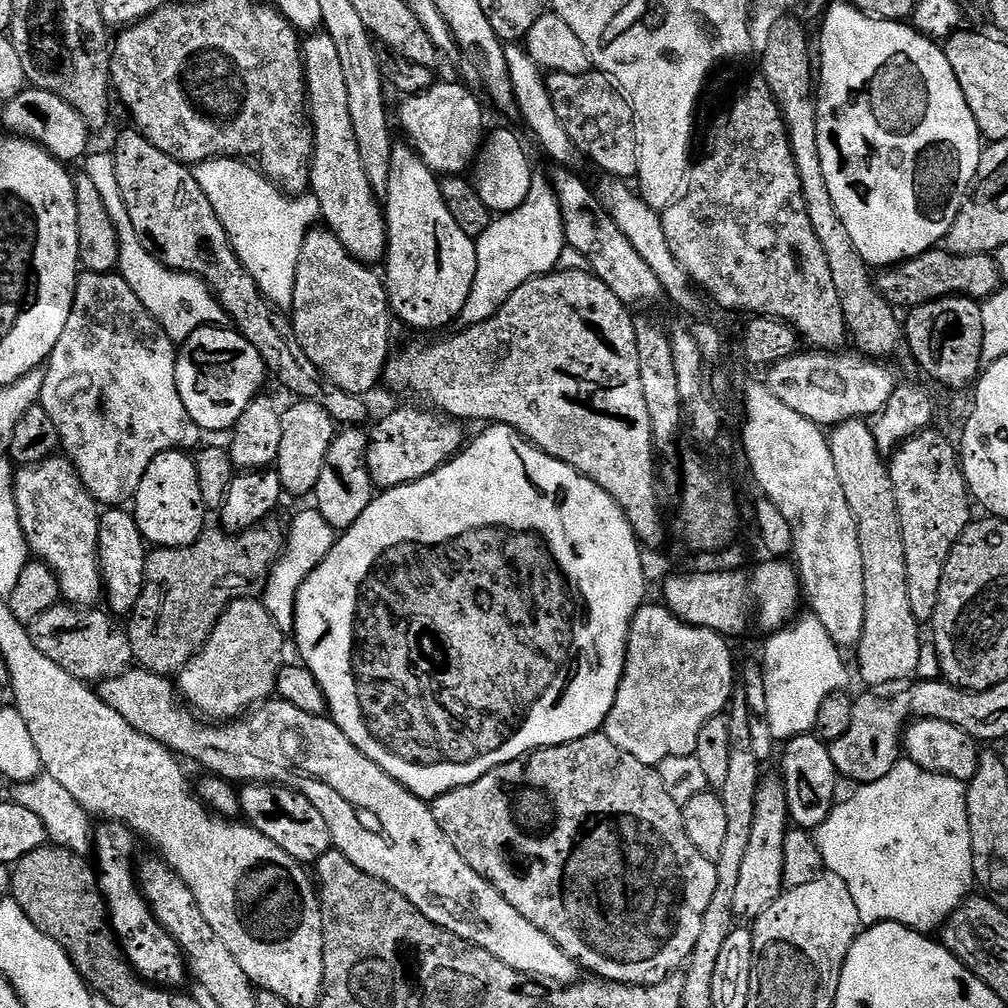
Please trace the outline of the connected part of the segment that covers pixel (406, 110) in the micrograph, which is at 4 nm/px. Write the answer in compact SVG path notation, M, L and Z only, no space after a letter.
M438 82L436 85L433 86L430 90L426 90L422 94L418 94L417 96L406 96L403 97L399 101L400 104L400 124L398 120L398 128L405 132L407 143L411 144L413 148L415 148L417 154L419 154L422 159L426 162L426 166L431 168L433 172L439 174L441 177L446 176L458 176L468 171L475 165L476 156L480 152L480 145L484 143L486 139L486 127L484 128L484 112L480 109L480 104L476 101L476 96L474 93L471 92L468 88L463 88L460 84L444 84L444 82Z

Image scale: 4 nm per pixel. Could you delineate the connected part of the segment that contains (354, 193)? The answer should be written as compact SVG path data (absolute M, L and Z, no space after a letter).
M312 34L303 41L302 51L304 76L308 79L308 114L312 121L312 137L316 147L312 152L311 195L318 198L320 215L328 231L336 235L338 242L346 246L348 253L369 266L376 266L376 263L379 265L388 251L388 224L384 221L384 210L378 194L370 186L370 178L366 178L362 158L358 155L358 142L354 142L354 125L350 122L350 102L346 95L346 77L342 75L338 49L334 46L334 38L327 34Z

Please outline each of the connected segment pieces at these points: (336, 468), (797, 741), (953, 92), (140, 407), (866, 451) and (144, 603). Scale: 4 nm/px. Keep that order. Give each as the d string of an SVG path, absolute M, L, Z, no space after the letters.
M344 426L335 433L329 453L326 454L325 466L314 491L314 507L334 529L346 530L354 526L354 522L362 518L362 510L366 510L374 498L374 485L366 464L367 449L368 432L363 427Z
M815 734L796 736L783 745L784 757L780 760L780 768L784 771L782 783L788 799L788 814L791 823L797 828L815 830L832 816L832 810L838 803L836 796L836 780L838 773L834 766L834 758L830 758L830 750L825 741Z
M850 2L844 4L829 3L823 13L824 25L820 28L820 52L818 48L818 95L816 96L816 117L818 118L818 154L822 158L822 175L826 177L826 187L830 190L830 199L838 210L838 218L846 225L850 234L850 242L858 250L865 264L876 270L892 267L903 260L920 256L923 252L931 252L936 244L945 239L954 226L954 218L958 218L958 210L962 206L968 188L974 182L974 174L980 165L982 137L978 124L974 120L966 96L958 84L954 69L947 61L943 47L929 36L922 35L912 27L911 23L899 20L879 20L873 16L862 14Z
M81 271L76 282L76 293L70 310L70 318L66 318L66 330L62 330L62 338L58 338L58 346L54 346L54 350L46 361L46 367L43 369L45 382L42 384L39 403L46 410L46 414L50 414L55 428L58 429L63 455L67 456L78 470L86 490L96 499L97 504L101 506L127 505L127 500L129 503L135 497L138 486L142 482L142 474L146 474L146 466L150 466L150 462L154 458L158 458L158 454L177 450L192 450L201 443L199 440L200 436L202 437L202 430L194 422L194 418L190 418L190 414L182 402L182 394L178 394L177 355L177 345L165 334L162 326L146 310L146 306L142 306L138 294L134 294L134 290L130 290L130 286L123 276L116 272Z
M863 419L835 425L828 436L828 445L838 482L842 482L842 494L846 494L850 514L856 519L858 546L862 546L866 618L862 622L862 638L854 649L860 676L868 684L911 681L920 668L922 624L914 618L910 594L906 594L906 546L902 546L898 502L894 498L894 482L888 473L888 464L875 445L871 427Z
M269 518L259 524L257 528L251 528L245 532L237 532L229 534L219 526L209 527L199 538L197 538L190 546L182 546L181 548L158 548L153 547L148 553L148 561L146 562L146 578L142 586L142 598L138 598L136 609L130 613L130 619L126 624L126 631L130 638L130 646L132 647L132 659L141 668L145 668L147 672L153 672L159 676L169 678L175 677L180 669L186 667L190 662L190 658L194 658L200 652L200 647L208 641L210 634L214 630L214 626L218 622L218 618L222 618L224 611L228 609L229 604L233 604L235 600L243 600L245 598L256 598L263 593L264 588L268 584L268 576L272 572L277 560L280 558L281 552L284 550L286 543L286 528L282 523L279 524L276 518Z

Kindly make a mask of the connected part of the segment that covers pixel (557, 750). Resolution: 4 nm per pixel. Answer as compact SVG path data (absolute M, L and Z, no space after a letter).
M603 731L590 734L586 738L578 738L574 742L555 744L553 748L537 748L535 752L529 752L523 759L511 760L486 774L482 774L482 778L478 778L478 782L470 782L470 786L462 786L442 794L437 800L431 801L430 807L434 814L434 822L438 822L438 826L442 826L446 838L450 838L450 842L454 842L454 850L458 850L458 854L462 854L462 858L466 858L468 865L479 876L486 878L486 882L490 882L498 890L498 894L502 894L502 898L506 898L506 902L510 902L510 906L514 906L514 910L518 910L518 914L522 914L522 918L534 922L534 926L538 926L538 930L545 932L571 960L576 961L581 969L589 968L592 971L589 973L593 977L602 980L613 980L619 984L657 984L665 980L667 976L671 976L673 972L681 971L687 965L688 955L692 953L694 946L698 942L698 934L702 934L702 918L706 918L710 898L714 898L714 889L718 887L718 870L714 861L706 858L706 854L700 853L694 847L694 842L690 842L690 837L686 835L686 826L682 826L681 805L676 804L669 794L666 794L666 788L663 785L662 778L659 777L657 769L646 762L638 762L638 758L634 758L634 754L626 754L626 750L614 746L614 742L610 742L610 738L605 736Z

